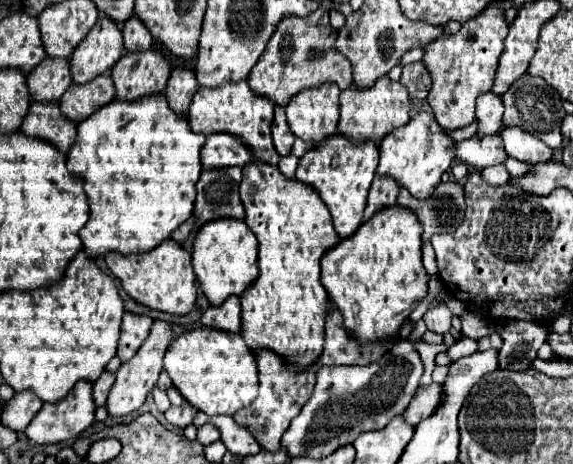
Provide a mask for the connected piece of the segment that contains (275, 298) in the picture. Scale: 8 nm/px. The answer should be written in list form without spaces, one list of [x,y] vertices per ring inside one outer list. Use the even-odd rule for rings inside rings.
[[[265,162],[245,164],[239,194],[245,206],[245,224],[259,240],[259,278],[241,296],[241,336],[251,352],[271,350],[277,352],[277,356],[281,356],[287,364],[297,366],[297,372],[307,370],[321,356],[325,340],[323,326],[329,310],[327,292],[319,280],[321,258],[339,242],[339,236],[319,194],[297,180],[287,180],[277,166],[269,166]]]

